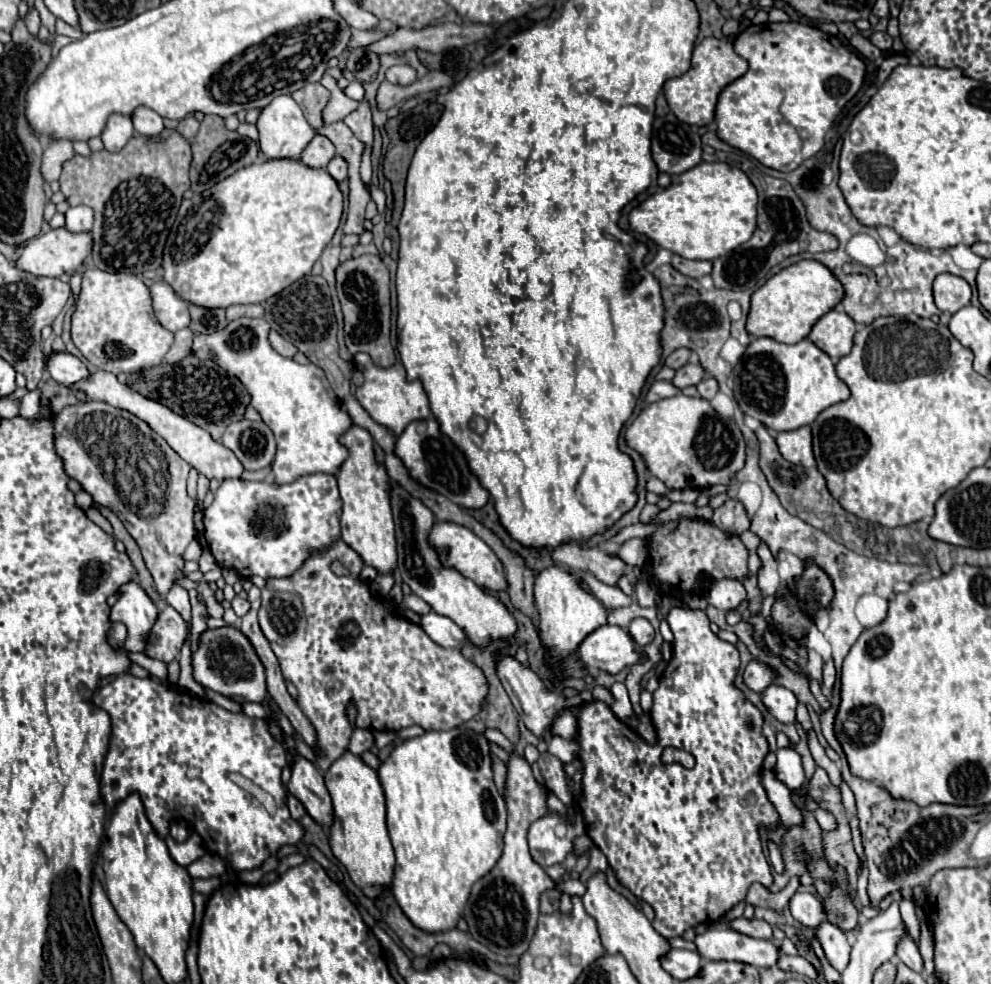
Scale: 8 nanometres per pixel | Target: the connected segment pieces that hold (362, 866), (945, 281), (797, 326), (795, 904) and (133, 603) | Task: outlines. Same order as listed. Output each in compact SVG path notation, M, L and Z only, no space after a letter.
M345 752L325 772L325 786L327 786L327 790L331 794L331 802L333 802L333 824L329 828L331 850L333 850L335 858L341 864L345 864L355 886L359 886L373 900L381 894L383 886L391 884L393 866L395 866L395 854L393 854L393 846L391 846L387 826L385 826L385 798L383 798L383 788L381 788L377 770L369 768L361 756Z
M939 274L933 282L933 298L941 312L955 314L971 302L971 286L953 274Z
M815 260L795 262L781 272L773 274L765 286L751 294L751 308L747 314L747 332L753 336L767 336L783 344L797 344L807 338L811 326L829 310L833 310L843 298L841 282L831 274L827 266Z
M795 892L793 898L789 900L789 910L791 916L807 928L817 928L825 918L821 902L807 892Z
M129 582L121 588L121 598L111 608L111 620L127 626L125 648L129 652L143 652L159 610L137 582Z

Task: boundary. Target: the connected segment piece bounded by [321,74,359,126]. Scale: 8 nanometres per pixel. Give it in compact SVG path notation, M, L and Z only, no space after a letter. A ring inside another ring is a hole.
M323 74L321 82L325 82L327 90L331 92L327 106L325 106L325 110L321 112L325 126L331 124L331 122L337 122L337 120L341 120L341 118L345 118L351 110L355 110L355 108L359 106L359 102L347 98L347 96L341 92L341 88L339 88L337 82L335 82L335 78L331 78L329 74Z

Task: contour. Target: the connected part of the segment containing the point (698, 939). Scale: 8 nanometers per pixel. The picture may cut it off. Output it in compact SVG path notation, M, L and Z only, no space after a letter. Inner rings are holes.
M727 926L709 928L703 934L697 934L693 942L699 956L705 960L737 960L763 968L775 966L779 958L779 948L771 940L757 940Z

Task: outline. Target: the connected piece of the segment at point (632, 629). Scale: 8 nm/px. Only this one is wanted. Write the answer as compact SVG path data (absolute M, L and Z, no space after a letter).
M635 618L629 626L629 634L639 646L645 646L653 640L653 626L645 618Z

